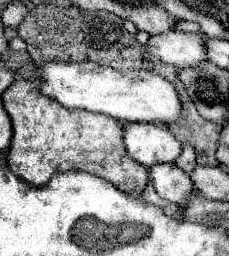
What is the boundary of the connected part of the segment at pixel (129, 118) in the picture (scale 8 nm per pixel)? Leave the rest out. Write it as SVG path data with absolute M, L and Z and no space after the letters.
M47 63L37 69L43 79L41 93L57 99L67 109L85 109L91 113L103 113L125 123L155 123L169 127L183 121L183 107L175 85L165 77L145 71L131 69L127 73L103 67L99 63Z

